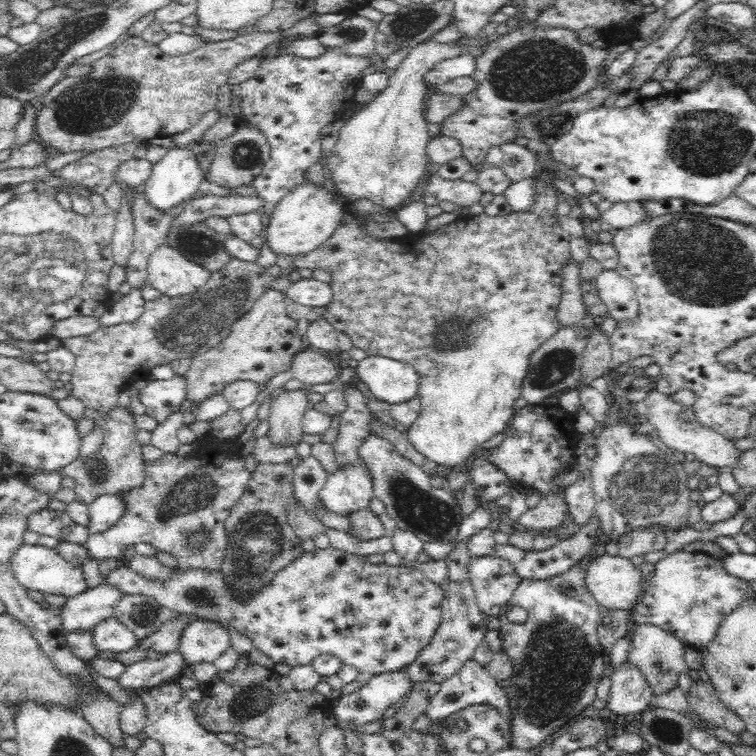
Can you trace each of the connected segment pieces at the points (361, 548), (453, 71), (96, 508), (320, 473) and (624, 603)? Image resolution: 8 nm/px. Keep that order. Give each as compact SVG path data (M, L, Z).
M328 529L326 536L332 549L350 555L368 557L374 554L386 554L392 550L390 537L386 535L372 540L361 540L340 531Z
M470 54L454 56L439 64L425 75L424 83L430 89L442 87L461 77L471 76L476 73L477 58Z
M118 495L98 496L89 509L89 534L98 534L111 528L126 513L125 500Z
M311 454L302 458L294 470L294 494L302 502L306 511L312 512L314 500L328 478L318 458Z
M609 555L591 557L585 570L586 591L600 607L628 611L643 594L640 571L629 559Z

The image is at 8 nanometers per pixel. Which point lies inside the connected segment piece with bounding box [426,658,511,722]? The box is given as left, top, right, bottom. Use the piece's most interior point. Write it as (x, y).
(472, 684)

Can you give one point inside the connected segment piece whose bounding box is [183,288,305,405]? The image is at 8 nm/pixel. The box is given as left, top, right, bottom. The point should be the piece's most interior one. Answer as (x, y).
(264, 342)

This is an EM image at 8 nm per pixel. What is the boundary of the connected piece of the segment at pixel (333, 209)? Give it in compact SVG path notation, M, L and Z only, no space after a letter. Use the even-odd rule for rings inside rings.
M306 183L296 186L288 196L269 206L269 216L265 218L264 237L270 252L274 252L276 256L294 258L306 256L308 252L320 248L344 218L340 205L340 199L331 196L324 188L320 189L316 185L306 185Z

